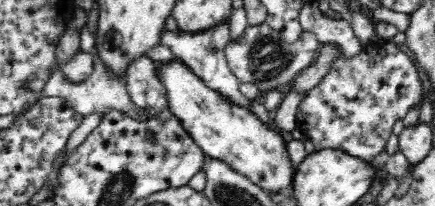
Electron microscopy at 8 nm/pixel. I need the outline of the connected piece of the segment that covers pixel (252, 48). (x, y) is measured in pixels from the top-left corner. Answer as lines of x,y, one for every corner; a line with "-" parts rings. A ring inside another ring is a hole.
265,21
259,25
247,25
243,35
235,39
235,43
228,41
225,58
240,83
251,83
259,91
285,92
291,89
303,69
314,64
319,48
320,41
313,30
304,31
295,41
287,42
285,38
280,37
278,30
269,27

